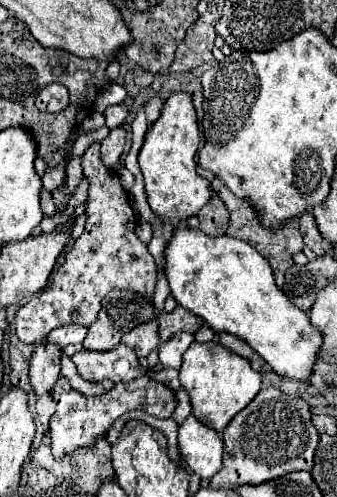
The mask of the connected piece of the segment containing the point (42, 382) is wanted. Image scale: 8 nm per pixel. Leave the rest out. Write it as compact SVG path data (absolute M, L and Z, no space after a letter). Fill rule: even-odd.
M51 342L37 344L29 366L29 378L37 398L53 390L59 372L61 372L61 346Z

